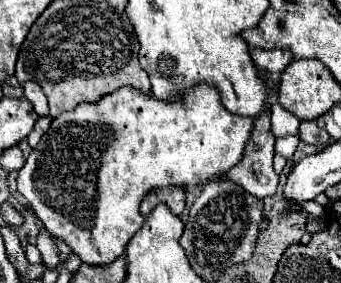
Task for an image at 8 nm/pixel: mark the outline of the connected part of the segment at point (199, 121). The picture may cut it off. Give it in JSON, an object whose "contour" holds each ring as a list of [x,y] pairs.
{"contour":[[[197,84],[197,86],[191,86],[189,90],[183,90],[179,94],[177,100],[159,100],[155,98],[153,94],[143,94],[141,90],[133,88],[133,86],[127,86],[127,88],[119,88],[107,96],[103,96],[101,100],[97,102],[85,102],[81,106],[77,106],[75,110],[71,112],[61,112],[59,118],[53,118],[53,124],[49,126],[49,130],[43,134],[41,142],[37,144],[37,148],[31,150],[25,166],[19,170],[19,178],[17,178],[17,190],[31,202],[33,210],[35,210],[35,216],[45,224],[45,228],[67,242],[67,246],[79,254],[79,258],[85,262],[85,264],[109,264],[113,262],[117,256],[121,256],[125,252],[125,246],[129,244],[129,240],[133,238],[133,234],[143,226],[143,216],[139,214],[139,206],[141,206],[141,200],[151,192],[151,190],[157,190],[157,188],[171,188],[171,186],[177,186],[177,188],[191,188],[191,186],[201,186],[209,180],[213,180],[215,176],[221,176],[225,170],[231,170],[233,166],[237,166],[237,162],[241,162],[241,152],[245,152],[245,146],[249,142],[249,134],[253,132],[253,118],[241,118],[239,114],[233,114],[233,112],[227,112],[223,106],[221,106],[221,96],[219,96],[219,90],[209,86],[209,84]]]}

